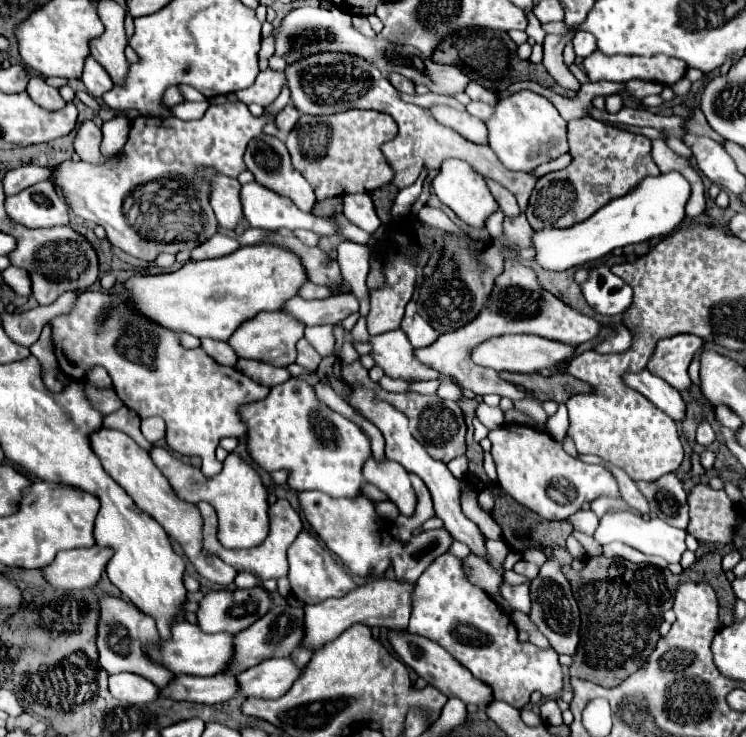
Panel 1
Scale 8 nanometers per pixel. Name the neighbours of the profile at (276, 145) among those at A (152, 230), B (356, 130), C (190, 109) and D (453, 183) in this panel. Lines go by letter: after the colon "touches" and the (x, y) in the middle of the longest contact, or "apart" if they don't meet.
A: touches (246, 148)
B: touches (299, 170)
C: apart
D: apart

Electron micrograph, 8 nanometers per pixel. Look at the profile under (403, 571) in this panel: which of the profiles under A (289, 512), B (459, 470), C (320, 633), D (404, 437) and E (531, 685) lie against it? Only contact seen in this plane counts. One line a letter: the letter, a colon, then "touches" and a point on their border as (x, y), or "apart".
A: apart
B: apart
C: touches (403, 582)
D: touches (447, 531)
E: touches (428, 566)

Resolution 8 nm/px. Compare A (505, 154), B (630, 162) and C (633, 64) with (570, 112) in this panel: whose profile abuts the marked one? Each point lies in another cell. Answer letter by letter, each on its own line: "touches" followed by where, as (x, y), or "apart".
A: touches (542, 96)
B: touches (577, 118)
C: touches (607, 81)

